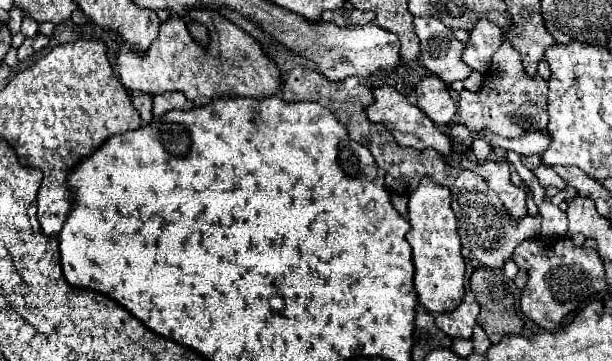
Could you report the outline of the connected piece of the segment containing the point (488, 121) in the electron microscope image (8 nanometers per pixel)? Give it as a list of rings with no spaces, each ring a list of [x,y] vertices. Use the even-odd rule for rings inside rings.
[[[504,38],[502,46],[492,58],[492,64],[486,72],[486,80],[480,92],[460,92],[460,106],[458,106],[458,116],[460,122],[470,128],[472,132],[480,130],[490,130],[496,136],[502,138],[518,138],[520,134],[528,130],[544,130],[548,124],[548,110],[546,110],[546,94],[548,86],[546,80],[536,76],[528,76],[522,66],[520,54],[510,46],[510,42]],[[514,114],[524,116],[530,120],[530,124],[514,124]]]

